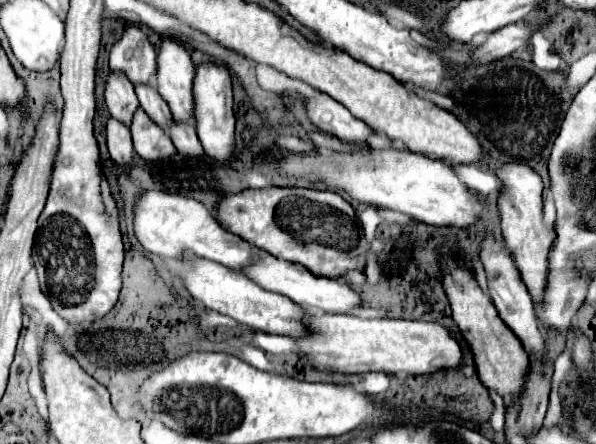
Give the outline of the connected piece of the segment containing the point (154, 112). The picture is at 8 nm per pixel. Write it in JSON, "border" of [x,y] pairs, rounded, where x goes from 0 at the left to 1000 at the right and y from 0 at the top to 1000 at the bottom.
{"border":[[[228,194],[228,216],[235,225],[235,243],[255,266],[255,275],[262,275],[272,293],[282,293],[292,266],[275,221],[255,194]]]}

